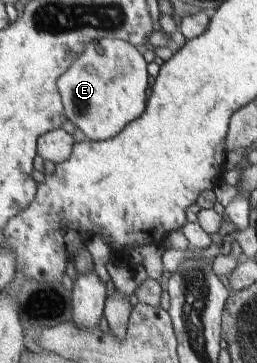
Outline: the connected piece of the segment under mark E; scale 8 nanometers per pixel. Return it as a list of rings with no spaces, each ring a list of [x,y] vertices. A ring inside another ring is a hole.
[[[101,38],[90,43],[84,53],[75,58],[74,65],[59,78],[58,88],[73,125],[89,140],[108,140],[146,113],[147,91],[153,80],[149,79],[142,49],[120,39]]]

